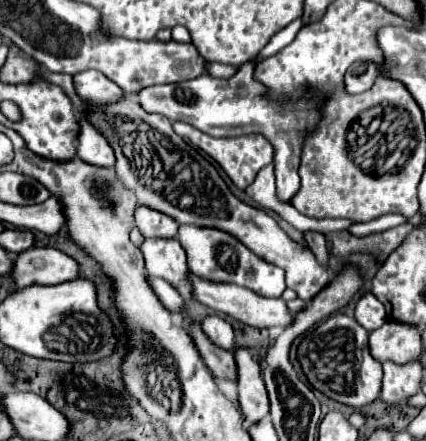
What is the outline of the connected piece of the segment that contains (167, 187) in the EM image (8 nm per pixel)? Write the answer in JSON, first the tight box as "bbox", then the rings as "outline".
{"bbox":[42,72,330,300],"outline":[[[42,72],[46,74],[46,80],[52,82],[52,84],[58,84],[60,88],[64,88],[64,92],[68,94],[68,98],[72,100],[74,108],[84,114],[88,120],[92,120],[100,132],[108,138],[110,146],[114,148],[114,154],[116,154],[116,174],[118,178],[136,192],[136,198],[138,198],[138,206],[146,204],[158,212],[164,212],[168,216],[172,216],[178,224],[198,224],[198,226],[210,226],[210,228],[222,228],[230,234],[234,234],[240,242],[244,242],[256,256],[264,258],[266,262],[272,262],[272,264],[278,264],[280,268],[284,268],[286,272],[286,286],[292,288],[298,298],[302,300],[312,300],[328,282],[330,282],[330,274],[326,272],[326,268],[322,264],[318,264],[316,256],[312,254],[312,250],[306,246],[306,244],[298,244],[294,240],[288,238],[288,234],[278,226],[278,222],[268,216],[264,210],[260,208],[254,208],[254,206],[248,206],[244,204],[242,200],[238,200],[228,184],[222,180],[222,176],[218,174],[218,170],[202,156],[200,150],[192,148],[190,144],[186,144],[170,126],[170,120],[160,116],[160,114],[148,114],[146,110],[142,110],[142,106],[126,96],[122,98],[120,102],[116,104],[110,104],[106,108],[86,108],[84,102],[80,100],[80,96],[76,96],[74,92],[74,86],[72,86],[72,76],[70,74],[52,74],[52,72]]]}

